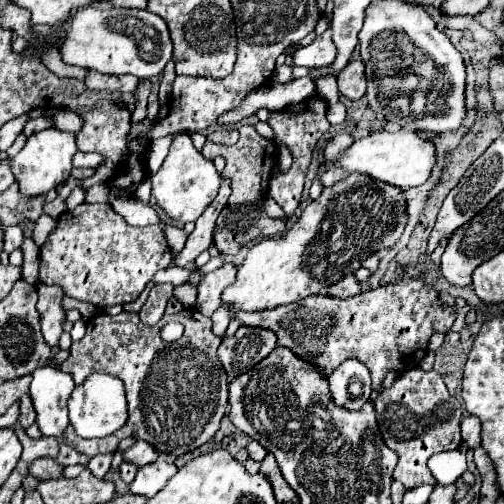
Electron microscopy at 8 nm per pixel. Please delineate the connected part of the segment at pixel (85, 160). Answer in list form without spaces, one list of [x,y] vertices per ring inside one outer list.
[[[79,151],[73,157],[73,167],[93,167],[93,169],[97,169],[103,161],[105,161],[105,157],[97,155],[97,153],[81,153]]]

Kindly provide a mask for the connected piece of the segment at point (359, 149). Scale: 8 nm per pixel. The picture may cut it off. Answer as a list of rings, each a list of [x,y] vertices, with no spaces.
[[[375,131],[367,137],[355,141],[339,159],[335,165],[327,165],[327,173],[323,175],[323,185],[331,185],[343,177],[343,173],[351,171],[363,171],[375,179],[383,179],[385,183],[411,189],[423,185],[437,163],[437,147],[433,141],[423,137],[417,131]]]

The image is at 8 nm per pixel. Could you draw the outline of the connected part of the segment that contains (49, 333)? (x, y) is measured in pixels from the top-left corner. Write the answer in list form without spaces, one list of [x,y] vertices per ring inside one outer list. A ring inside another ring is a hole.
[[[37,285],[37,311],[41,317],[41,331],[43,337],[49,345],[59,343],[59,335],[63,333],[63,323],[65,323],[65,309],[61,305],[65,291],[59,285]]]

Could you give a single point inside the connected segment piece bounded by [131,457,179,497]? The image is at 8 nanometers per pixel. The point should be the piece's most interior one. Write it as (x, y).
(152, 478)

